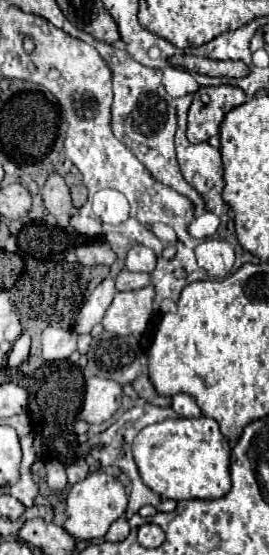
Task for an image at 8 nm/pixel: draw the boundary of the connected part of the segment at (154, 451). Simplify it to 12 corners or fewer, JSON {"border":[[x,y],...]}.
{"border":[[214,419],[144,427],[132,453],[164,499],[220,499],[230,443]]}

